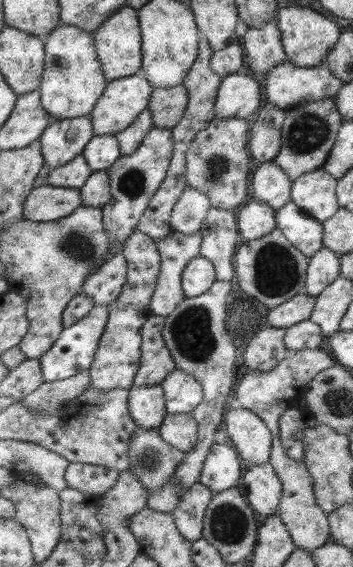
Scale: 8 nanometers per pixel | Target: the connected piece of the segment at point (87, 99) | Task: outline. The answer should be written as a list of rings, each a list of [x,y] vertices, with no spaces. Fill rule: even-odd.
[[[62,23],[45,40],[47,62],[39,87],[44,108],[54,120],[90,116],[110,82],[99,60],[94,33]]]

